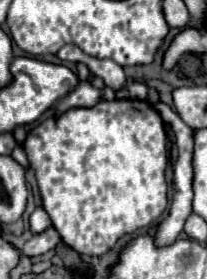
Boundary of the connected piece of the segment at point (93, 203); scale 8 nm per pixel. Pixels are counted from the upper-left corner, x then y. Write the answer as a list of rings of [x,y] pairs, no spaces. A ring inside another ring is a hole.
[[[115,99],[115,101],[103,101],[97,103],[91,109],[71,109],[65,111],[61,117],[57,119],[45,119],[41,125],[37,125],[25,139],[23,143],[29,165],[35,171],[37,183],[39,183],[39,193],[43,199],[43,207],[47,209],[47,213],[51,215],[53,227],[57,229],[57,233],[61,235],[61,239],[75,249],[81,255],[105,255],[107,251],[111,251],[115,247],[115,243],[123,237],[123,235],[131,235],[143,227],[149,227],[155,219],[161,217],[161,213],[167,207],[167,181],[165,181],[165,169],[167,169],[167,133],[165,133],[165,123],[161,119],[161,115],[155,111],[155,107],[147,101],[141,99]]]

